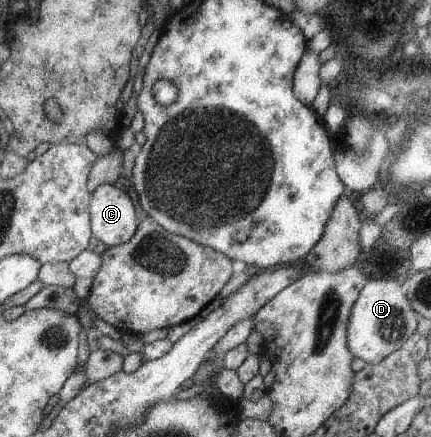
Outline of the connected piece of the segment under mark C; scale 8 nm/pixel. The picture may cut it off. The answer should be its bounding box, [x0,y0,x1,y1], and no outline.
[90,184,137,247]

